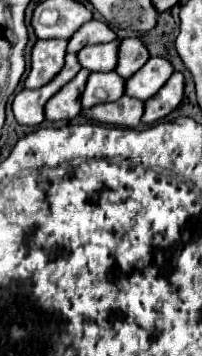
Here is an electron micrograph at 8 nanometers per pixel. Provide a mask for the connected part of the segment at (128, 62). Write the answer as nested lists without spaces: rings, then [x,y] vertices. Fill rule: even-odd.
[[[138,37],[122,39],[122,41],[120,41],[120,55],[118,55],[118,67],[116,67],[116,71],[118,71],[124,79],[128,79],[128,77],[132,77],[148,59],[150,59],[150,53],[148,53],[146,45],[144,45]]]

